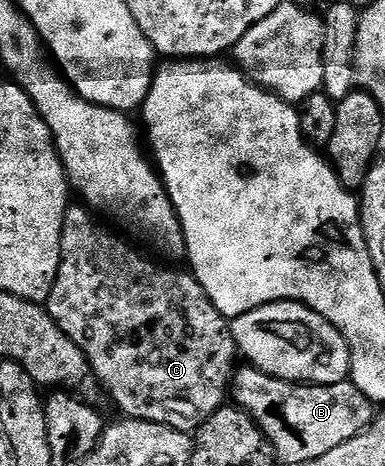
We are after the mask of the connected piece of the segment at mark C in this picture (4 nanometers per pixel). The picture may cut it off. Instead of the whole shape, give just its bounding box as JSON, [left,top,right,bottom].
[47,203,238,433]

